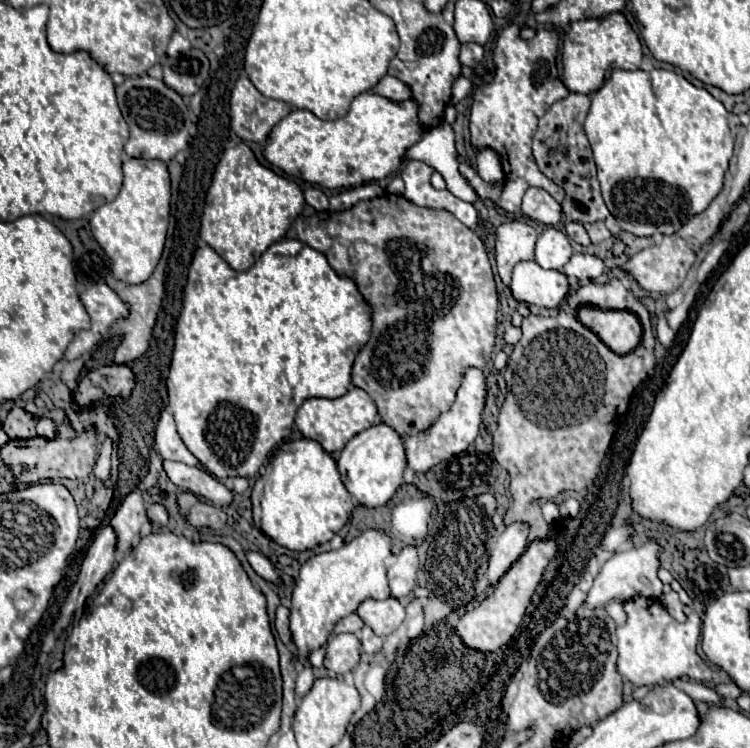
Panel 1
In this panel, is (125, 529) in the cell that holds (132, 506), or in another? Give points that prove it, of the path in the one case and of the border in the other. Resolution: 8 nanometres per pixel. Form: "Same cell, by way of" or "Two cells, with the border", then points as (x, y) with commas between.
Same cell, by way of (122, 524)

